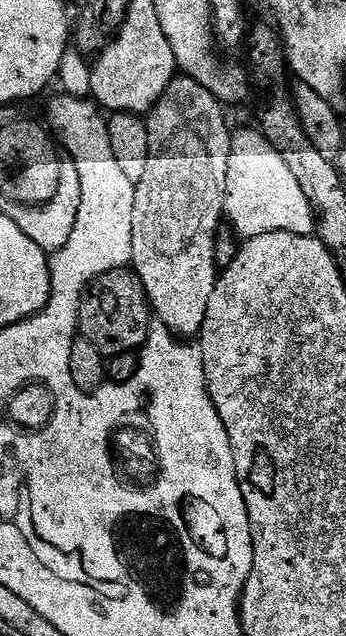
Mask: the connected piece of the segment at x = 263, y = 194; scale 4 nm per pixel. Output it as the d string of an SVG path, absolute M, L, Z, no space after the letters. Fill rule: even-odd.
M259 129L235 131L230 172L234 176L234 196L229 197L226 214L230 222L232 218L243 239L283 230L295 234L317 233L318 215L300 175Z

